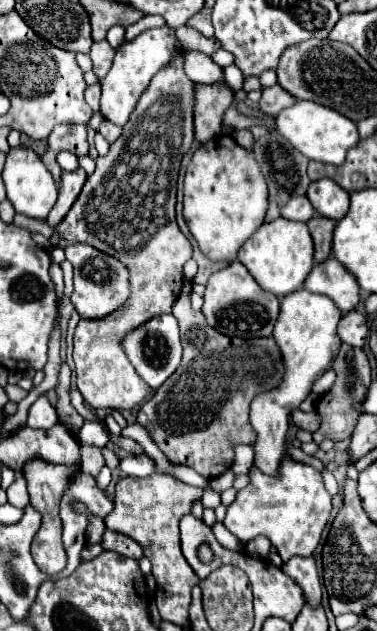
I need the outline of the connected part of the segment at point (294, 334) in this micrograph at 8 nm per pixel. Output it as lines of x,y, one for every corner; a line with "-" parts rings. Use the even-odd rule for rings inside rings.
298,289
280,301
280,317
274,327
274,339
282,351
286,375
278,389
258,395
252,401
252,411
250,411
250,423
258,435
254,443
254,451
256,451
254,467
266,475
272,477
278,475
280,463
290,455
286,449
286,431
288,431
290,413
298,409
298,405
306,399
312,383
322,373
326,373
328,367
332,367
332,361
340,351
342,343
336,333
336,325
340,317
342,313
332,299
310,293
306,289

